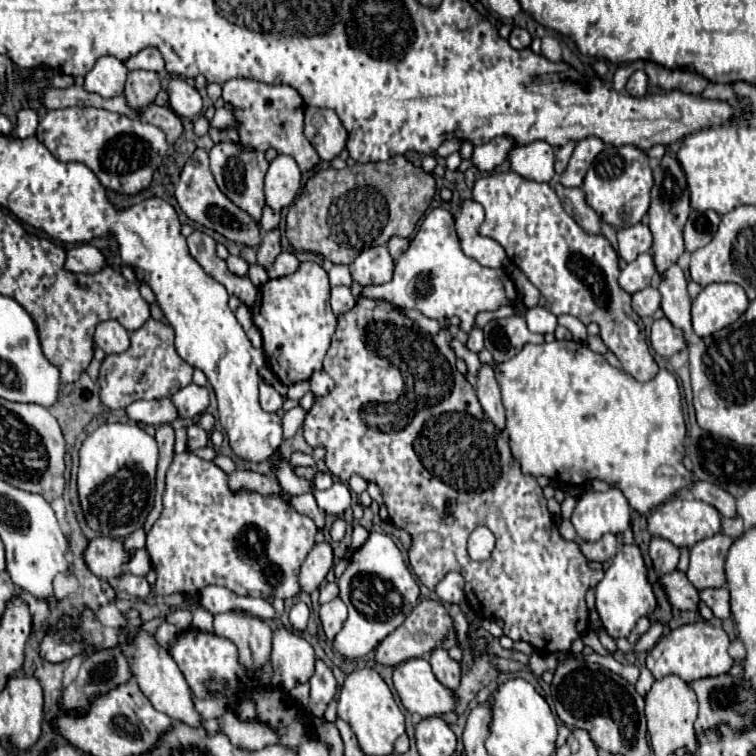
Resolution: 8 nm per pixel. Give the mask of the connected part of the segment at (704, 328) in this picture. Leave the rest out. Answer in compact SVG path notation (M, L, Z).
M711 283L693 301L693 331L699 337L709 337L715 331L731 325L745 313L747 295L733 283Z

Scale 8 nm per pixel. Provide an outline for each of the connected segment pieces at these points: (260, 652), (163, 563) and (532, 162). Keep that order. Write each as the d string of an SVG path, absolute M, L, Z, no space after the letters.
M241 609L215 615L215 633L231 639L239 647L243 667L259 667L271 653L271 627Z
M193 453L175 455L175 459L173 459L169 471L167 471L167 489L165 489L165 497L163 497L163 513L157 519L157 523L153 525L153 529L147 533L147 553L151 557L153 571L157 573L155 593L159 597L173 595L173 593L199 593L205 585L223 585L223 587L231 589L233 593L237 593L241 597L245 597L245 595L261 597L261 599L275 599L275 597L289 599L289 597L295 597L301 591L301 587L299 587L299 569L301 569L301 563L305 561L307 553L315 545L315 535L317 535L317 525L313 523L313 519L295 513L283 499L279 499L279 497L261 497L257 493L247 493L247 491L233 493L227 485L227 475L219 467L215 467L211 461L199 459Z
M533 141L509 151L511 171L537 183L549 183L555 175L553 159L553 147L545 141Z

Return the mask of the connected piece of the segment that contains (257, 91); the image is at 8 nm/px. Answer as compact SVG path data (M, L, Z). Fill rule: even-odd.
M231 79L223 85L223 101L233 105L233 115L235 115L235 121L239 123L237 133L239 133L241 145L261 149L261 151L267 151L269 147L273 147L279 153L291 155L303 173L313 171L321 163L319 153L313 149L311 141L303 133L305 103L293 87L269 85L269 83L259 83L251 79Z

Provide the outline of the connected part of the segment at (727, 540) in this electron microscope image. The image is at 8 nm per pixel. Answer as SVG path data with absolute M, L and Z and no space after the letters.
M717 533L691 547L691 563L687 569L687 577L695 589L701 591L707 587L723 587L727 583L725 557L731 545L731 537Z

